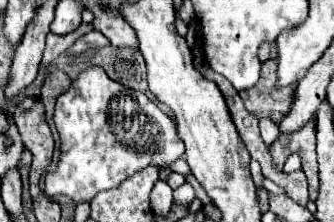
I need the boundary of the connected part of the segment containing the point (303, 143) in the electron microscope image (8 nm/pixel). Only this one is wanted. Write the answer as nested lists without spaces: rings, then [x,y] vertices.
[[[310,119],[300,131],[292,135],[282,135],[272,145],[272,155],[278,165],[286,161],[288,155],[298,153],[302,159],[302,171],[306,173],[308,179],[308,189],[310,189],[310,201],[318,199],[318,163],[316,163],[316,123]]]

